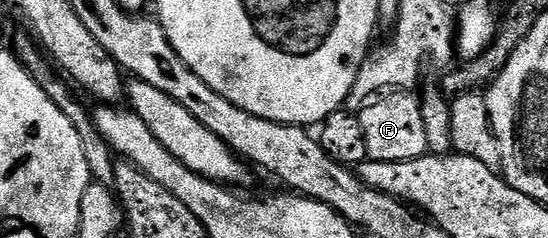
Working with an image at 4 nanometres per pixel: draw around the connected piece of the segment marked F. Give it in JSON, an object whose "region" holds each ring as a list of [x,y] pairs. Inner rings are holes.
{"region":[[[389,90],[364,104],[358,116],[365,135],[366,155],[371,162],[410,161],[428,154],[420,101],[411,90]]]}

